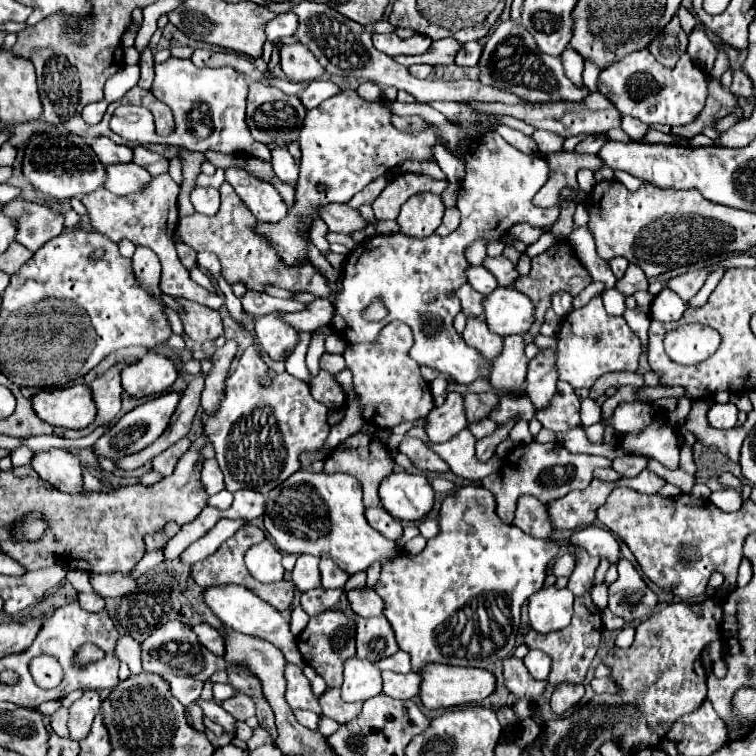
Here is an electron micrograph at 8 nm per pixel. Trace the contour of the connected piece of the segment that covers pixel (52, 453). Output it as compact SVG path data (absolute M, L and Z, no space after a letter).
M51 448L45 452L37 452L31 460L33 470L51 486L61 492L79 494L83 492L83 468L75 454L65 448Z

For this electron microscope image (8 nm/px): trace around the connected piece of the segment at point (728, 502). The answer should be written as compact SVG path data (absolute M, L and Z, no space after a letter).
M721 488L721 490L717 490L717 492L711 492L709 500L711 500L717 508L721 508L721 510L725 510L725 512L735 512L735 510L741 508L741 504L743 504L741 494L739 494L737 490L733 490L733 488Z

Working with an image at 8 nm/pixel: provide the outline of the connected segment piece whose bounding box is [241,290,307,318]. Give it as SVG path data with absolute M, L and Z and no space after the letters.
M249 290L241 302L243 302L243 310L253 318L261 318L271 312L301 312L307 308L305 302L281 300L281 298L273 298L261 292L253 292L253 290Z

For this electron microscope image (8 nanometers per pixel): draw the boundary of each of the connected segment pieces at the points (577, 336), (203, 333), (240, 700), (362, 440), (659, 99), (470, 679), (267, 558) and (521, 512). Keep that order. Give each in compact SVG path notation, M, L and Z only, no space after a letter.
M601 296L591 298L591 302L579 310L569 312L557 336L557 372L559 380L569 382L573 388L591 388L597 378L607 372L637 372L641 340L627 326L625 318L609 316L601 304Z
M175 298L179 304L179 318L183 322L185 334L195 342L215 340L223 334L223 324L217 310L205 308L197 302L189 302L185 298Z
M239 692L237 696L233 696L231 700L225 700L221 704L235 720L247 720L255 714L255 706L253 706L253 700L249 696L245 696L243 692Z
M353 434L349 436L343 444L339 444L327 458L325 458L325 470L327 474L335 474L335 472L343 472L343 474L351 474L355 476L361 486L363 486L363 500L365 500L365 506L379 506L381 500L379 500L379 484L381 480L385 480L385 476L389 476L393 472L393 460L385 448L385 444L375 438L375 436L369 436L369 434Z
M641 50L641 52L631 52L629 56L601 70L597 80L597 90L607 100L611 100L611 104L621 114L639 118L649 126L659 126L659 124L683 126L693 122L697 114L703 110L707 100L707 84L709 84L707 72L697 62L693 62L687 52L679 58L675 68L665 68L653 58L649 50Z
M427 664L423 670L423 684L419 698L425 708L439 710L469 702L481 702L495 690L495 676L489 670L481 668L457 668L457 666L445 666L445 664Z
M263 540L245 552L245 566L255 580L269 584L283 578L281 558L281 552L269 540Z
M521 496L517 502L517 512L513 524L533 538L549 540L553 536L553 524L549 520L547 506L533 496Z

